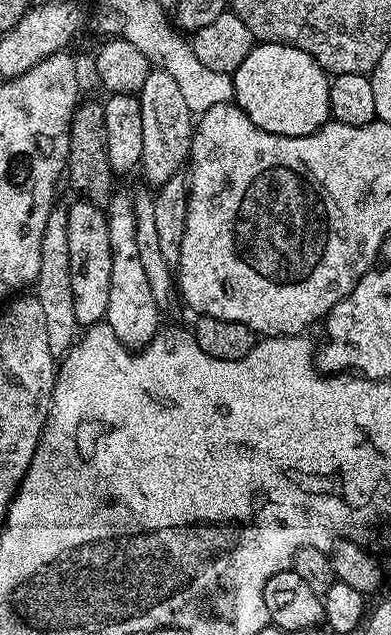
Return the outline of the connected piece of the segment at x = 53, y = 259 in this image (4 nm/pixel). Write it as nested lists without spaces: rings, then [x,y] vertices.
[[[57,205],[45,221],[45,233],[41,245],[41,269],[33,284],[33,294],[41,301],[45,312],[45,333],[49,337],[49,353],[62,357],[75,346],[81,328],[73,313],[73,285],[69,278],[69,229],[67,207]]]

